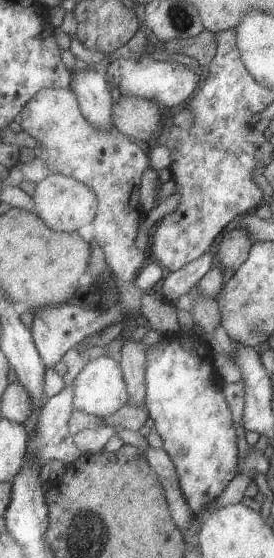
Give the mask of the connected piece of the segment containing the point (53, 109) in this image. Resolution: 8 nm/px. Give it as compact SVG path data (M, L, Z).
M73 88L41 90L18 116L22 128L38 141L37 157L47 163L51 172L72 176L88 184L97 192L100 209L93 224L93 235L104 249L107 265L118 277L122 303L129 308L125 332L133 332L144 323L145 291L137 286L137 277L147 264L148 249L137 246L141 220L145 211L139 204L140 188L145 172L151 169L148 146L127 136L119 128L99 130L83 112L79 96Z

